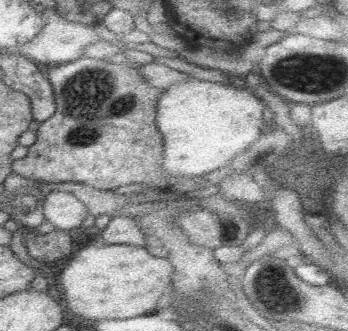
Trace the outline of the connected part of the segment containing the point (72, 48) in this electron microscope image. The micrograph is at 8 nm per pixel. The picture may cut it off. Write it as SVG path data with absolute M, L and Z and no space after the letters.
M46 7L41 16L45 21L45 26L34 39L30 39L28 43L22 45L20 50L20 54L30 57L33 61L46 62L46 65L53 65L48 64L48 62L56 62L55 65L69 63L82 57L86 46L102 40L98 32L92 27L85 25L85 22L68 22L68 20L56 14L50 7Z

